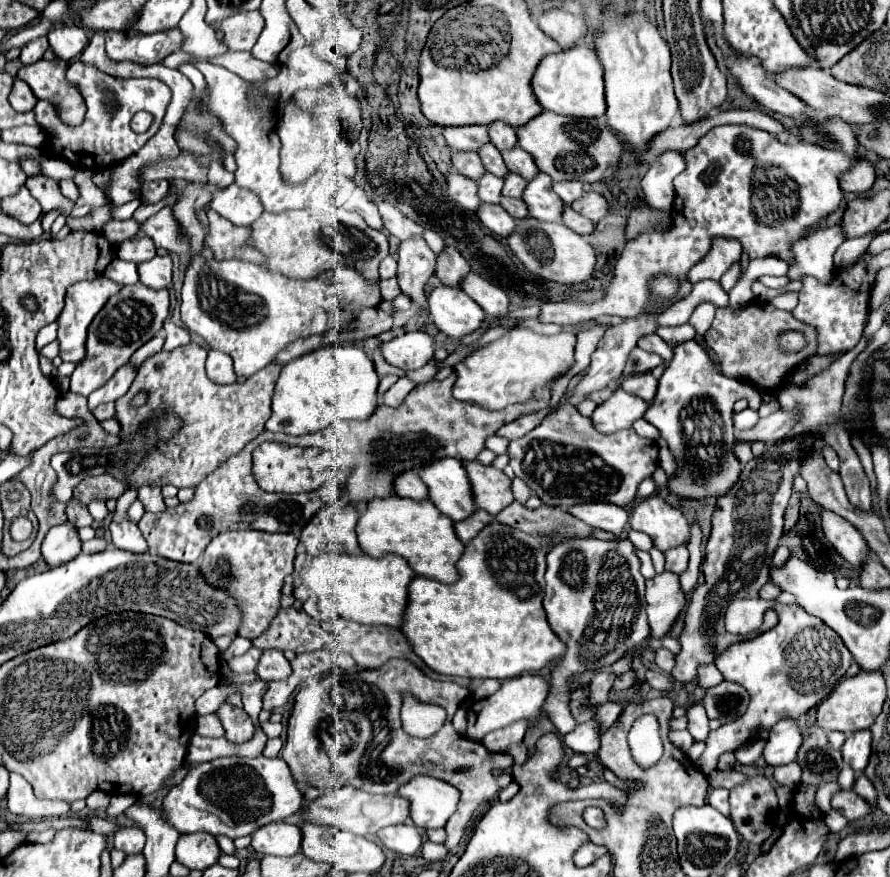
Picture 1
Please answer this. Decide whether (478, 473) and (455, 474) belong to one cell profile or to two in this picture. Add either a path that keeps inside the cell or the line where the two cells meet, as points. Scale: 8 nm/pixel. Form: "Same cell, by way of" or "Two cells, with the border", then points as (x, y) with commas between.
Two cells, with the border (462, 462), (463, 467), (466, 469), (470, 481), (471, 493), (473, 494), (474, 504), (476, 505), (476, 508)

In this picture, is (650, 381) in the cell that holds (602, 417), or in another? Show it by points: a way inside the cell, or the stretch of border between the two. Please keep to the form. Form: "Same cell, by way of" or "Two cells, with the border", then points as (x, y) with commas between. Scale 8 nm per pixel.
Two cells, with the border (618, 385), (627, 393), (640, 397), (648, 404)

